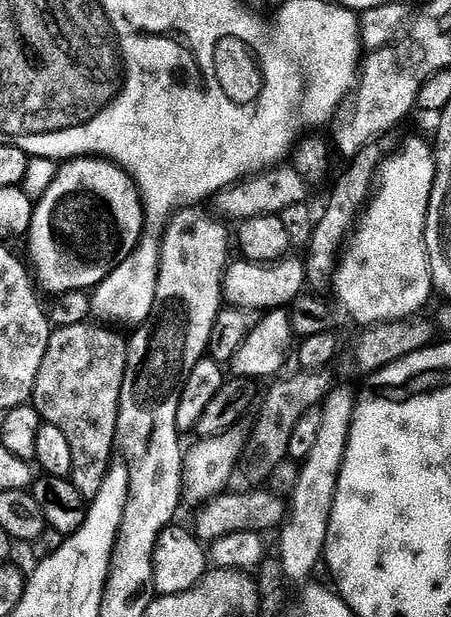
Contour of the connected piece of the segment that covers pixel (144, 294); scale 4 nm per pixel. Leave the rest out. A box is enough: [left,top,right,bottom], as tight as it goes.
[91,231,160,326]

